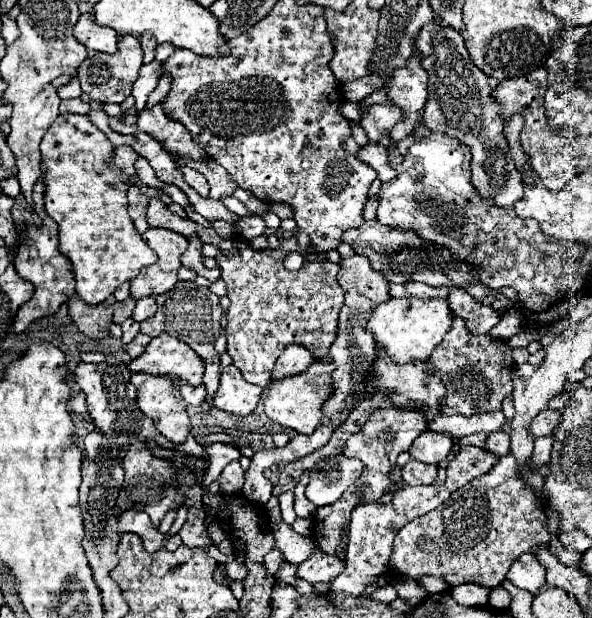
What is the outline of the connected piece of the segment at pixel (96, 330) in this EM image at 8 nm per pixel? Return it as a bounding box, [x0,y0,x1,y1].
[67,296,115,340]

